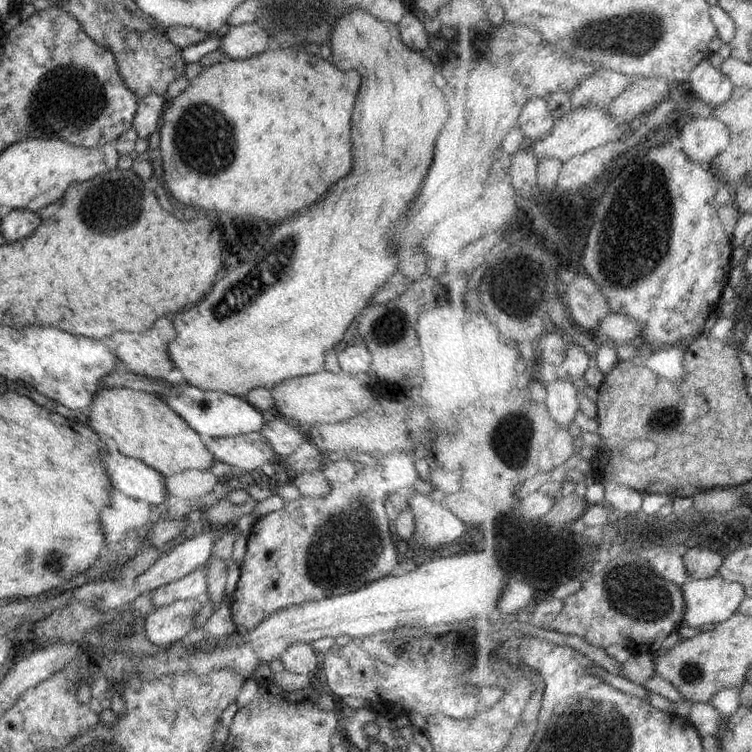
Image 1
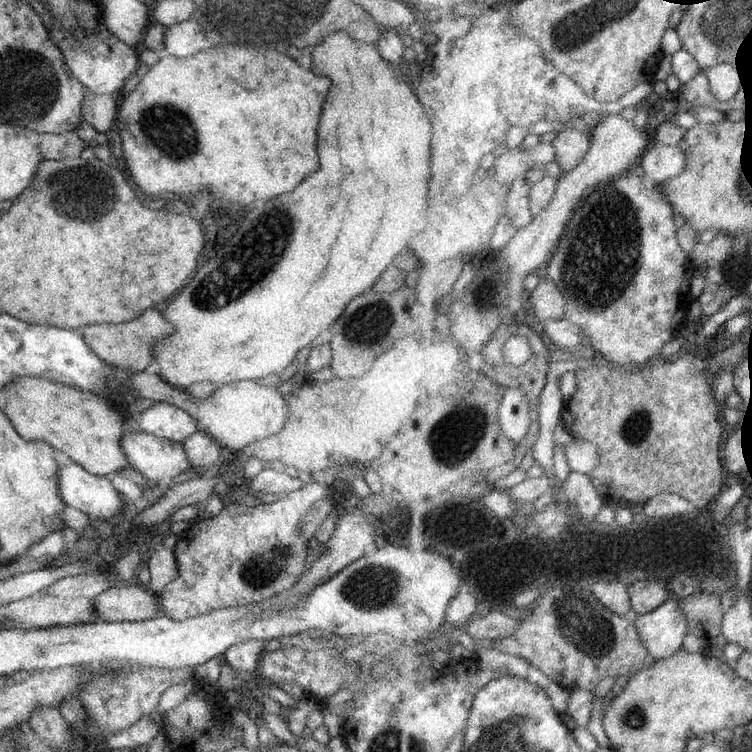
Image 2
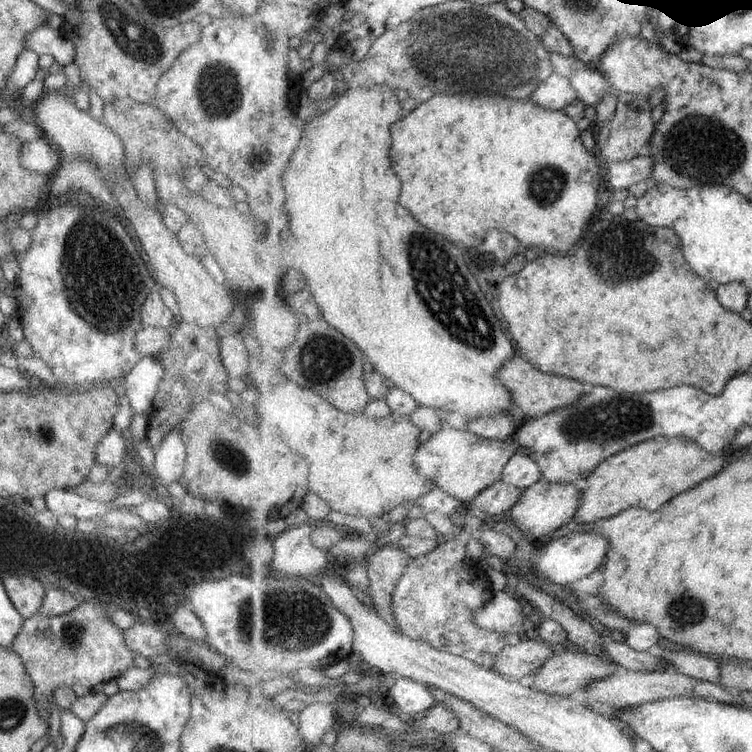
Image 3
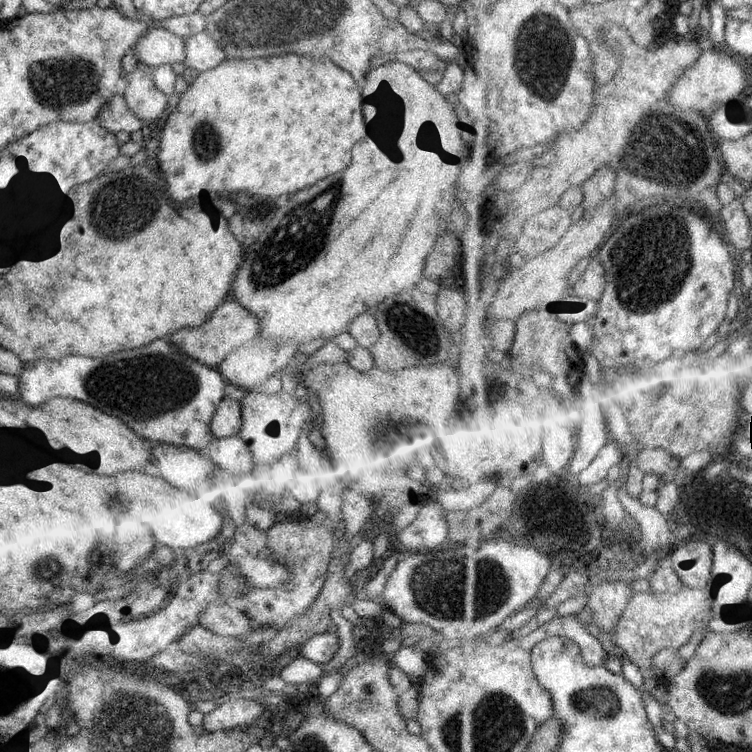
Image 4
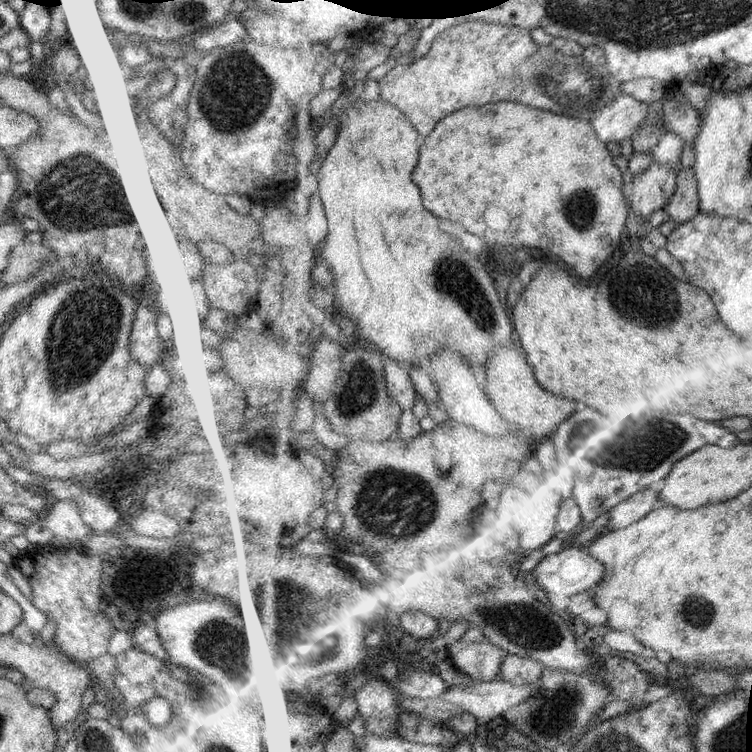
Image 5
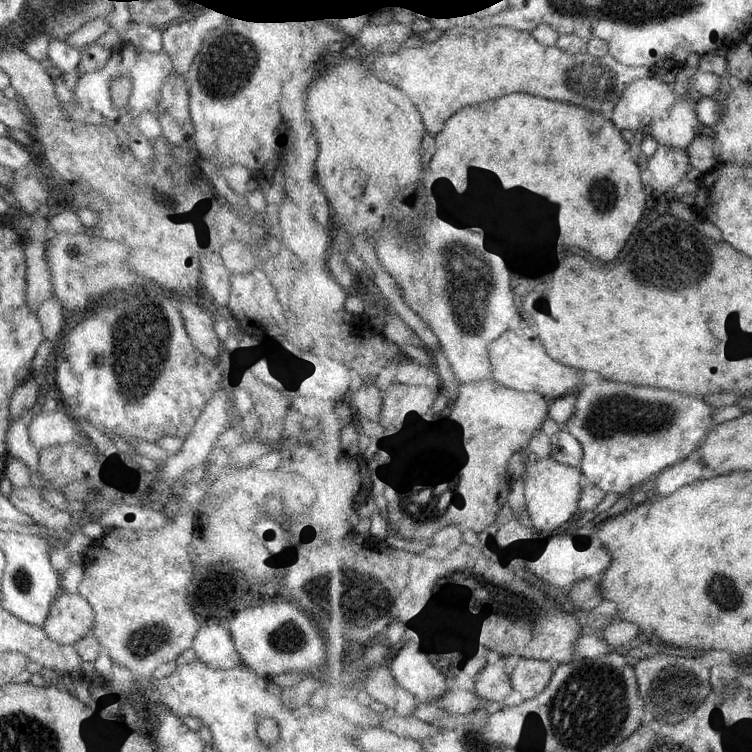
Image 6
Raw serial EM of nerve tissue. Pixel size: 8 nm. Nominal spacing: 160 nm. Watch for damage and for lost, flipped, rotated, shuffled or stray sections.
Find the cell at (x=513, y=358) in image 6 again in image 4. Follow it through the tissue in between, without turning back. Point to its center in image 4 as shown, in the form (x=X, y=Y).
(x=228, y=327)

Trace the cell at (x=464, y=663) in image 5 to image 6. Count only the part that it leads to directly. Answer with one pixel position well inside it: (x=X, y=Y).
(x=492, y=684)

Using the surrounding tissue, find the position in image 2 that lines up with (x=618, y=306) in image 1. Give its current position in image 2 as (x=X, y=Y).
(x=585, y=311)

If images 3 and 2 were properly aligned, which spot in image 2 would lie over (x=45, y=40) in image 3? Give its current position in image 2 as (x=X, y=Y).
(x=680, y=39)

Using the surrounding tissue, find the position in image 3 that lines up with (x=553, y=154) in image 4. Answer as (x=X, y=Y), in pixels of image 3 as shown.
(x=199, y=183)

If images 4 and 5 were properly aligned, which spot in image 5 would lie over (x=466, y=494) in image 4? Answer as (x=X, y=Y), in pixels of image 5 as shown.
(x=281, y=547)

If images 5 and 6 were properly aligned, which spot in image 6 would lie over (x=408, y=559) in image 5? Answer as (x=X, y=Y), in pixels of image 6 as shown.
(x=439, y=537)

